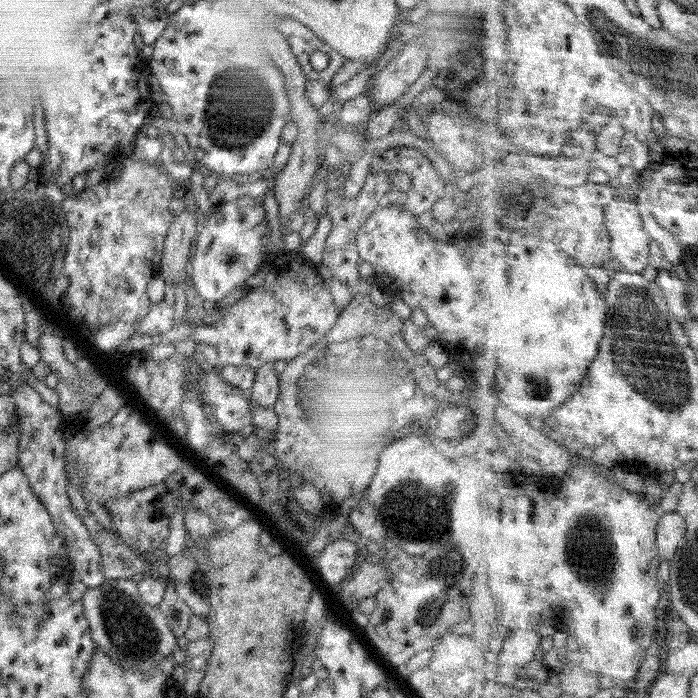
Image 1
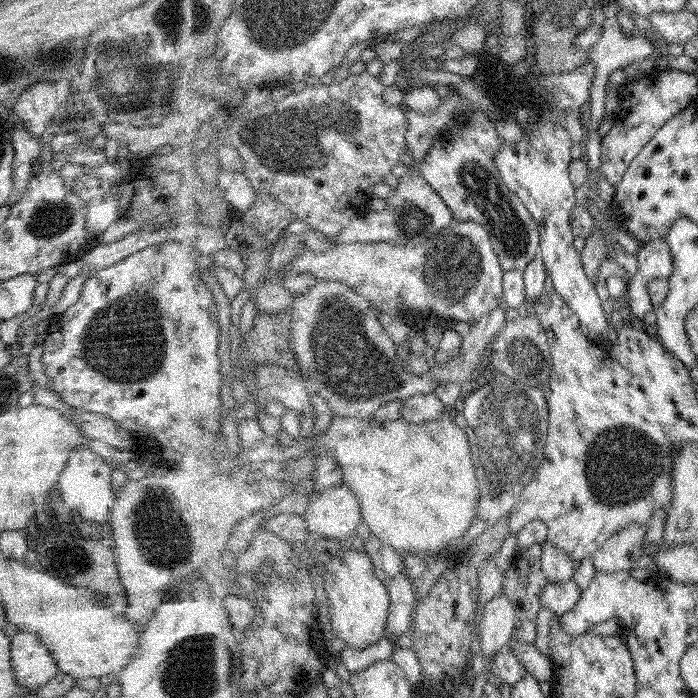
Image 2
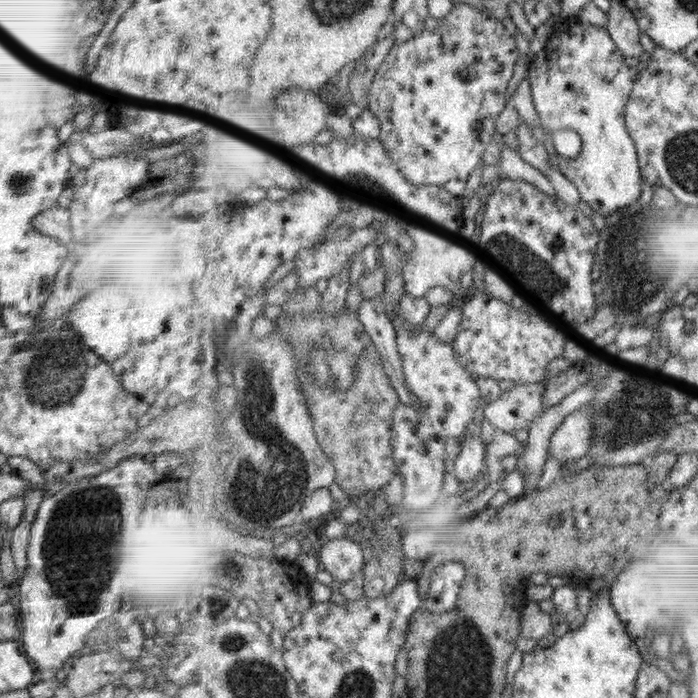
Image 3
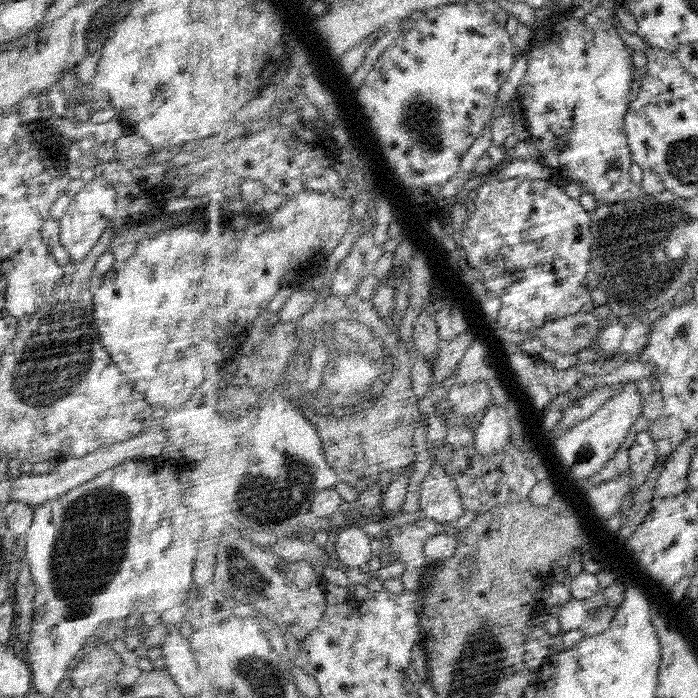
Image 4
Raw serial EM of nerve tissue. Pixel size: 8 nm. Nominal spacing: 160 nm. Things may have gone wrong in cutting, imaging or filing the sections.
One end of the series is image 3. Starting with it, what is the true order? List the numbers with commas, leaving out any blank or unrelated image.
3, 4, 1, 2

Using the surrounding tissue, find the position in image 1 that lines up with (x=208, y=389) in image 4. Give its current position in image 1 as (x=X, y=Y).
(x=488, y=405)

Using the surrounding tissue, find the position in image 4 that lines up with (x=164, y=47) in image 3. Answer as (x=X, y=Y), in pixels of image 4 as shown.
(x=196, y=15)

